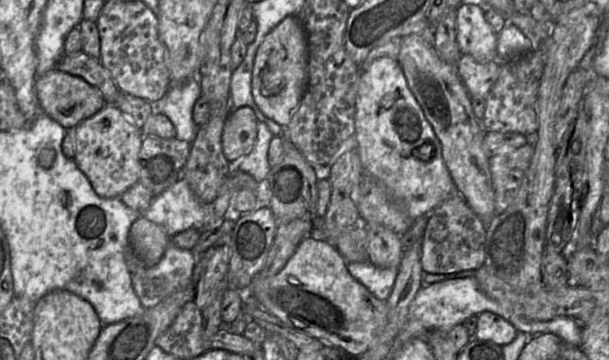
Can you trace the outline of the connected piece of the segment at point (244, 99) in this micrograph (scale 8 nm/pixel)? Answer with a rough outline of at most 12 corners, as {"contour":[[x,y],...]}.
{"contour":[[261,45],[247,46],[232,72],[231,110],[250,107],[274,136],[283,127],[262,113],[252,95],[252,70]]}

